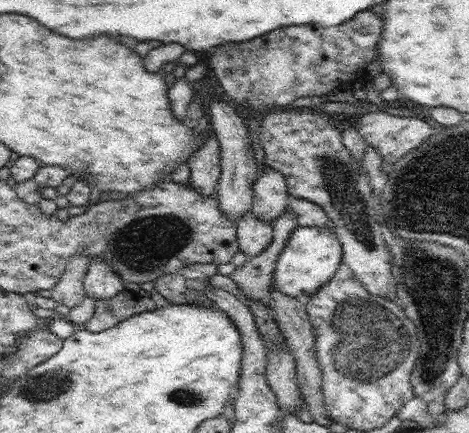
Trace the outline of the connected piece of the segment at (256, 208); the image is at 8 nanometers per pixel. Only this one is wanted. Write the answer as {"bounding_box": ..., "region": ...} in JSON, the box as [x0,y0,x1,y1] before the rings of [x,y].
{"bounding_box":[252,165,288,222],"region":[[[265,165],[264,172],[259,175],[253,185],[252,214],[263,222],[274,222],[288,207],[288,190],[286,178],[281,172]]]}

